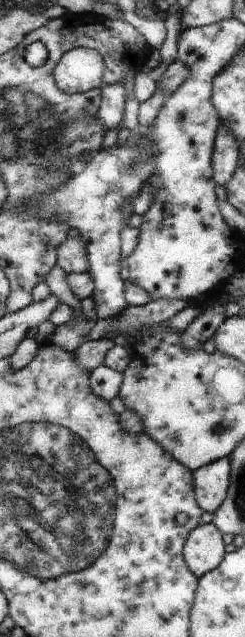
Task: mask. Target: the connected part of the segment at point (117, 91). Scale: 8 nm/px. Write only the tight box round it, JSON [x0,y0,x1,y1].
[98,84,127,129]

